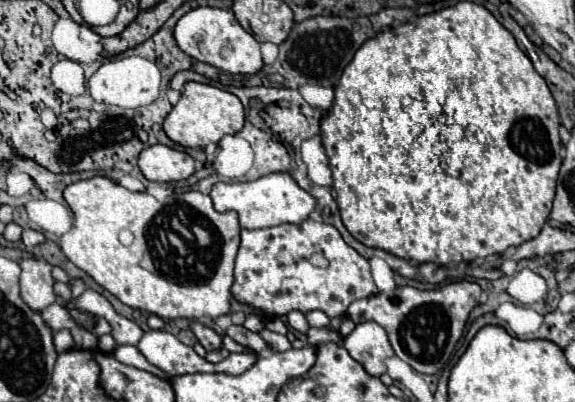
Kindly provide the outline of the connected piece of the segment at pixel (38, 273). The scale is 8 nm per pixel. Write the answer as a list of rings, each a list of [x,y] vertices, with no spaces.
[[[21,260],[21,296],[33,310],[43,310],[57,300],[51,270],[51,264],[45,260]]]

